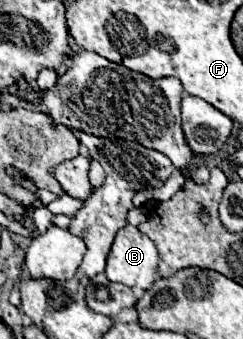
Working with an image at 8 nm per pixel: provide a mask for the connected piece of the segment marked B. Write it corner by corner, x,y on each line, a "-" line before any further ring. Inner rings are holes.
126,224
118,230
108,254
106,276
110,282
120,282
130,288
148,290
158,272
158,250
154,242
138,228

